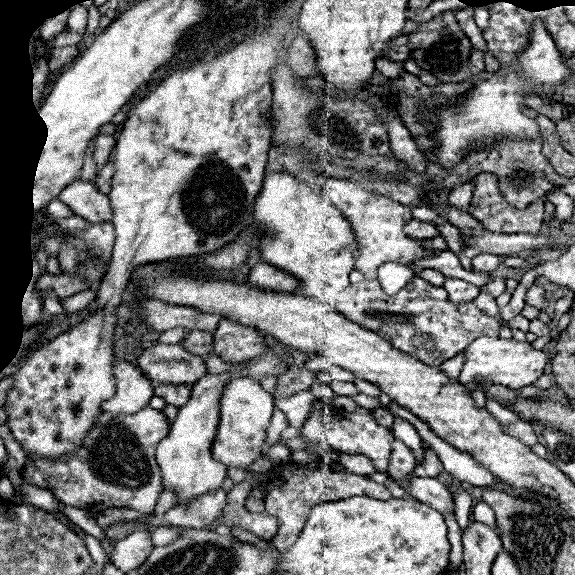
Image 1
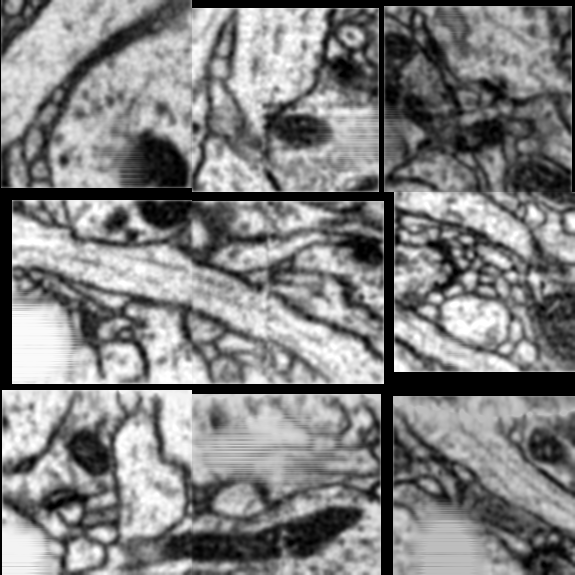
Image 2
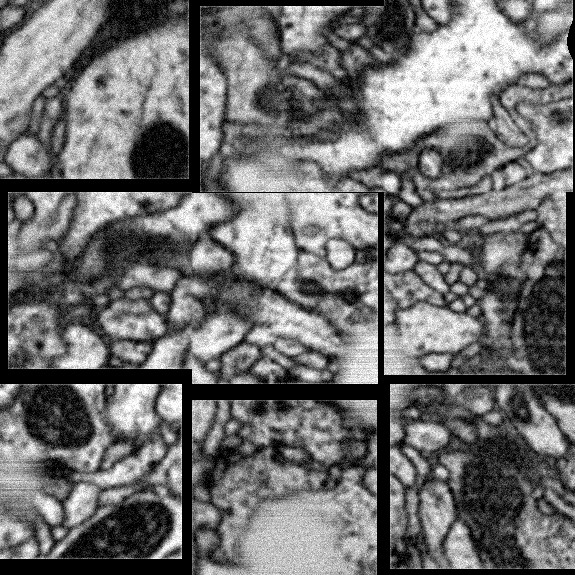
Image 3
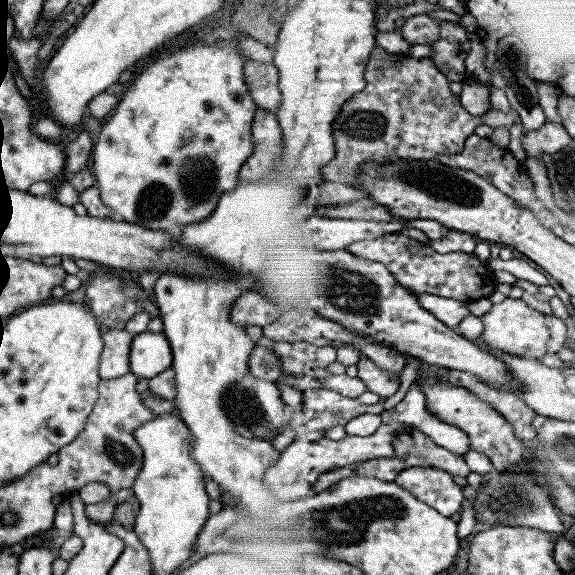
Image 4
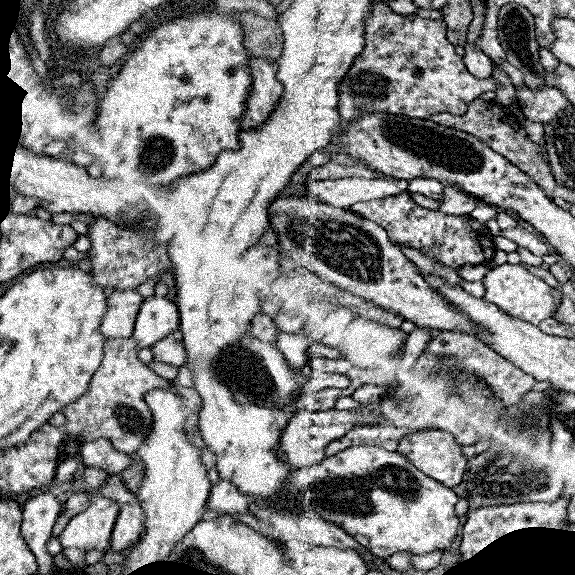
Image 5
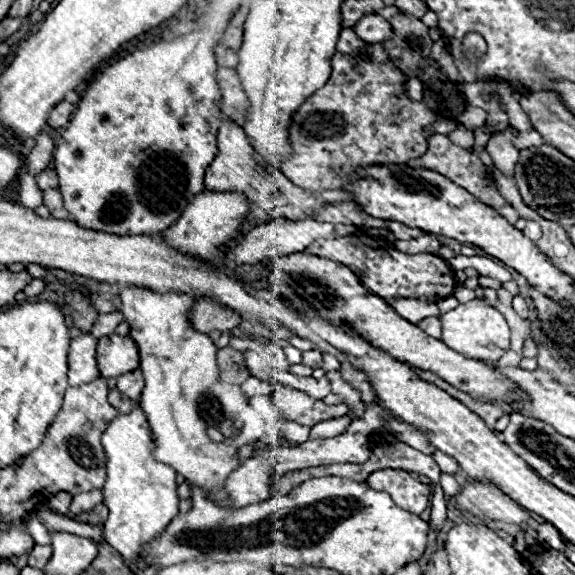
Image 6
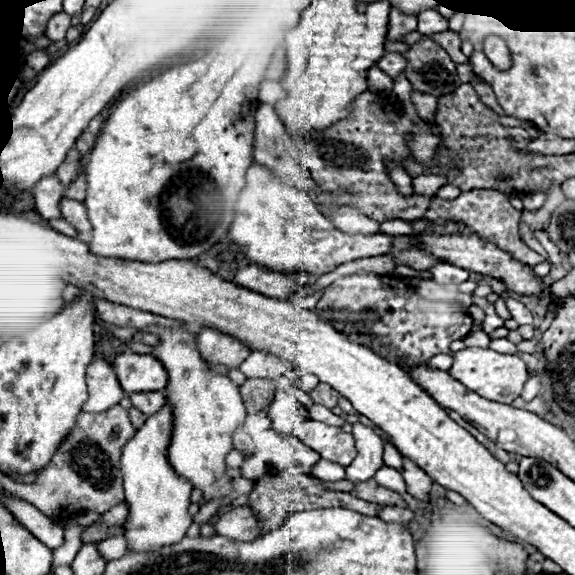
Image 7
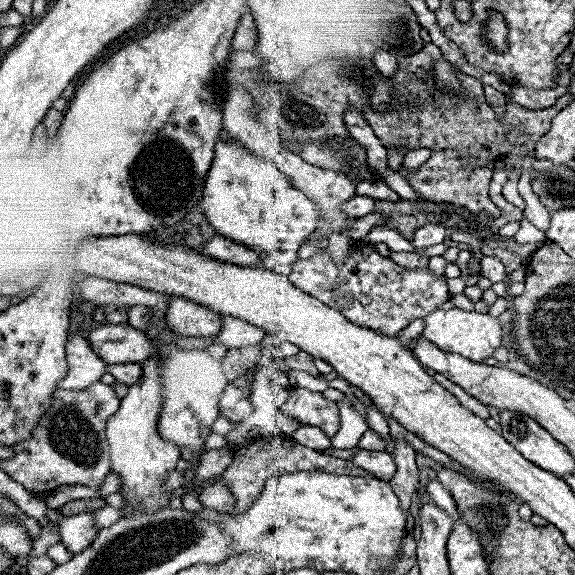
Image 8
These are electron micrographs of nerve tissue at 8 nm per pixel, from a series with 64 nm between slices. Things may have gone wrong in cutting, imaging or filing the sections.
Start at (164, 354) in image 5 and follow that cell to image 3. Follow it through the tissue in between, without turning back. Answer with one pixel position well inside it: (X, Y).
(133, 352)

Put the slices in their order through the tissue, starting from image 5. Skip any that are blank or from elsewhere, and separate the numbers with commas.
5, 4, 6, 2, 7, 8, 1, 3

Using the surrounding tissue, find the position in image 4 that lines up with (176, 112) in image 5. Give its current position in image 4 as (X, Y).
(174, 158)

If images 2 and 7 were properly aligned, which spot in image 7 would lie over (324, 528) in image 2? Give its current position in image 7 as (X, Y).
(331, 552)

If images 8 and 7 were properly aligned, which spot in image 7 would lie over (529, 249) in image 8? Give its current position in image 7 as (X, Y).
(554, 293)

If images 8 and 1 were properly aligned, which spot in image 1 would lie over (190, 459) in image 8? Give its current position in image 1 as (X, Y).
(238, 484)

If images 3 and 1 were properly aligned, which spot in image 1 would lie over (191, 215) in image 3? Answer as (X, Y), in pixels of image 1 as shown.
(233, 255)

